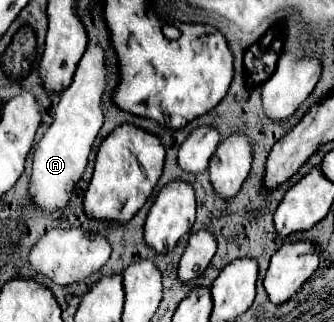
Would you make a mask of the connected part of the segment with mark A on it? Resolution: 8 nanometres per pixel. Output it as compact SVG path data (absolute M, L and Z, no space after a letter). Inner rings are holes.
M89 40L83 58L77 64L73 82L69 84L69 88L63 90L61 100L55 108L55 120L51 128L45 132L45 136L39 140L37 150L33 154L33 178L29 186L29 196L33 196L35 204L41 206L43 212L63 208L75 184L83 176L93 140L105 122L101 108L105 88L107 88L105 50L95 40Z

